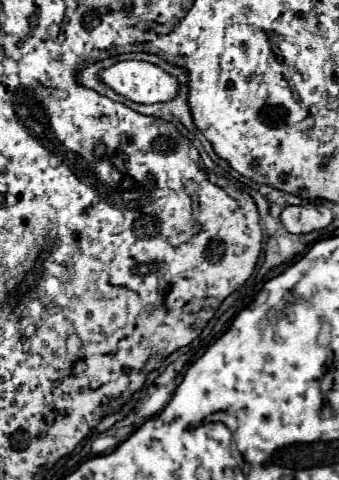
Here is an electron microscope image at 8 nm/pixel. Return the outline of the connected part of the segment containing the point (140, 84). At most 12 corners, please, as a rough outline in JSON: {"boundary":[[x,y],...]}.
{"boundary":[[117,62],[97,78],[137,104],[167,102],[177,80],[149,62]]}

